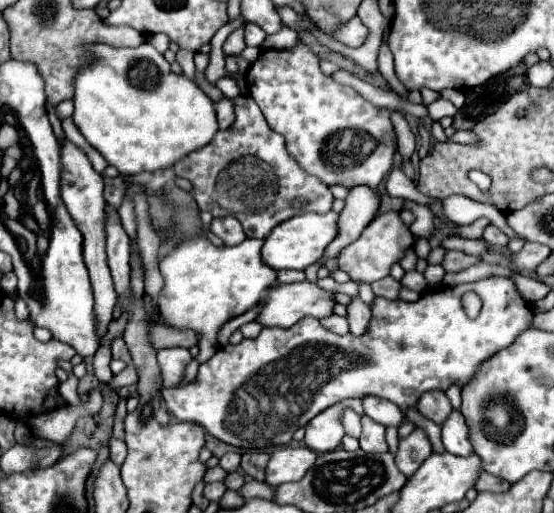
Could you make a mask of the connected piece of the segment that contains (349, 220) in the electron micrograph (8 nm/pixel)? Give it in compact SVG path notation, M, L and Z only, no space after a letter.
M367 185L353 187L345 199L345 209L339 217L339 235L329 245L329 251L325 251L325 259L335 257L343 247L353 243L361 231L373 221L377 209L381 203L381 195L377 189L371 189Z

